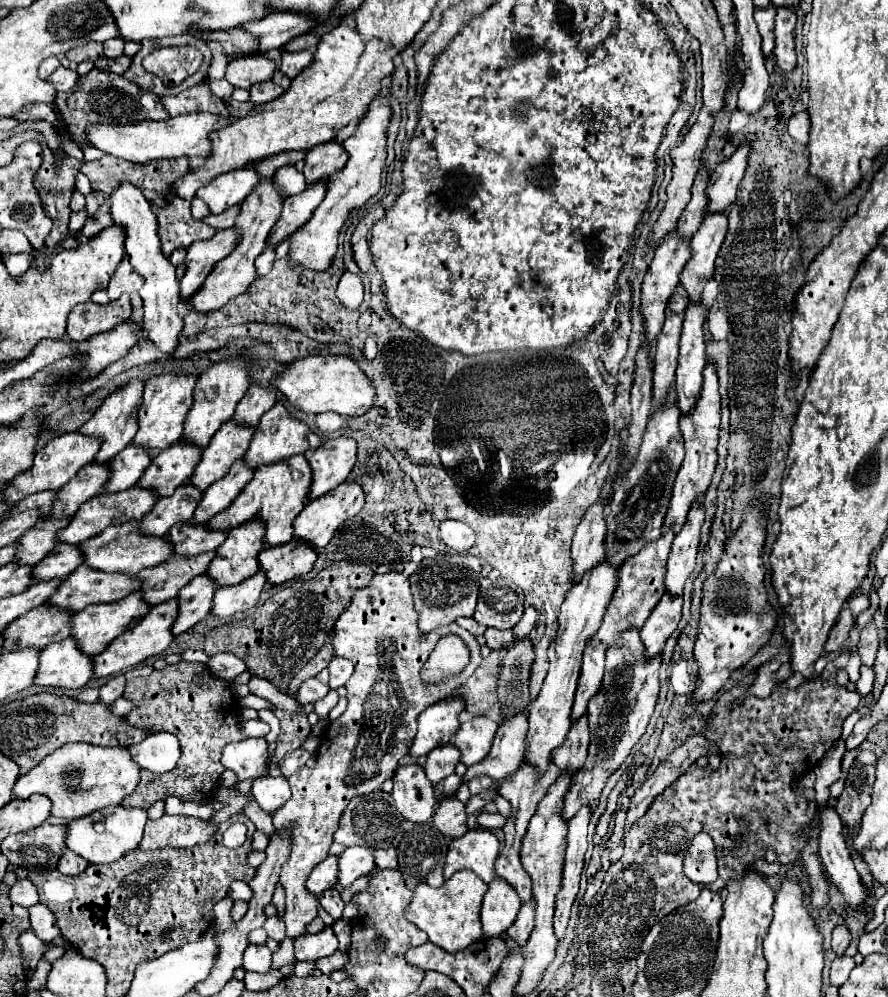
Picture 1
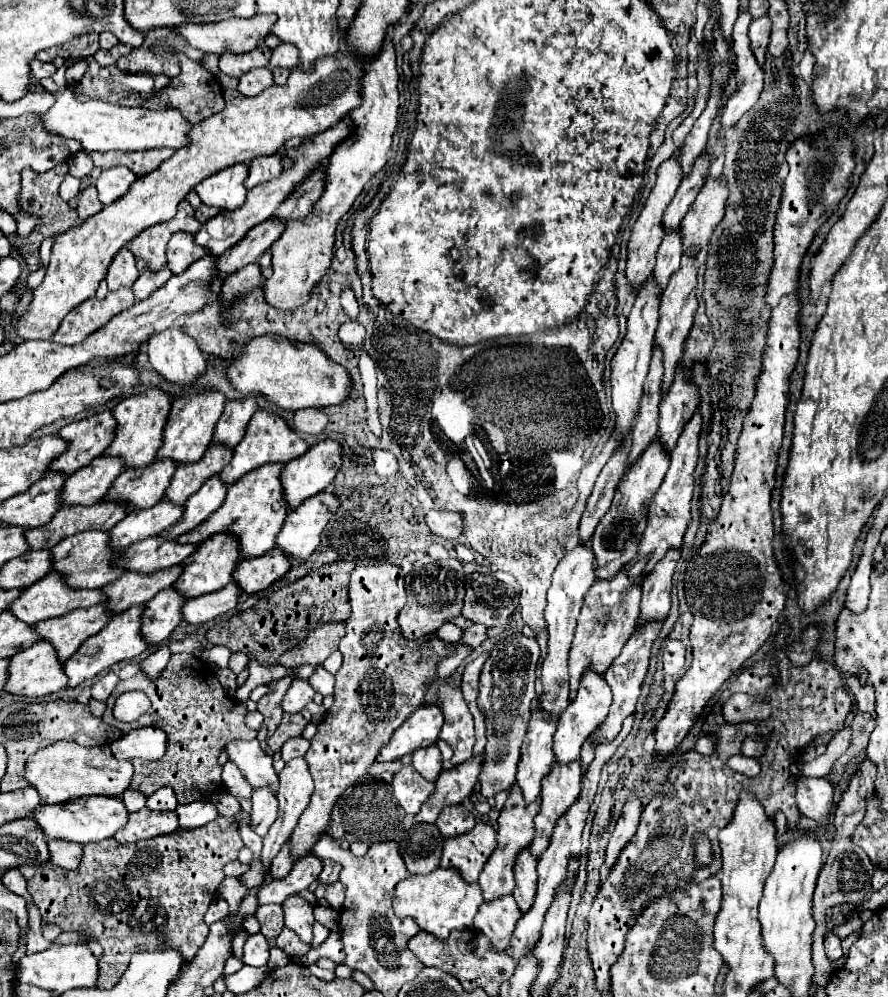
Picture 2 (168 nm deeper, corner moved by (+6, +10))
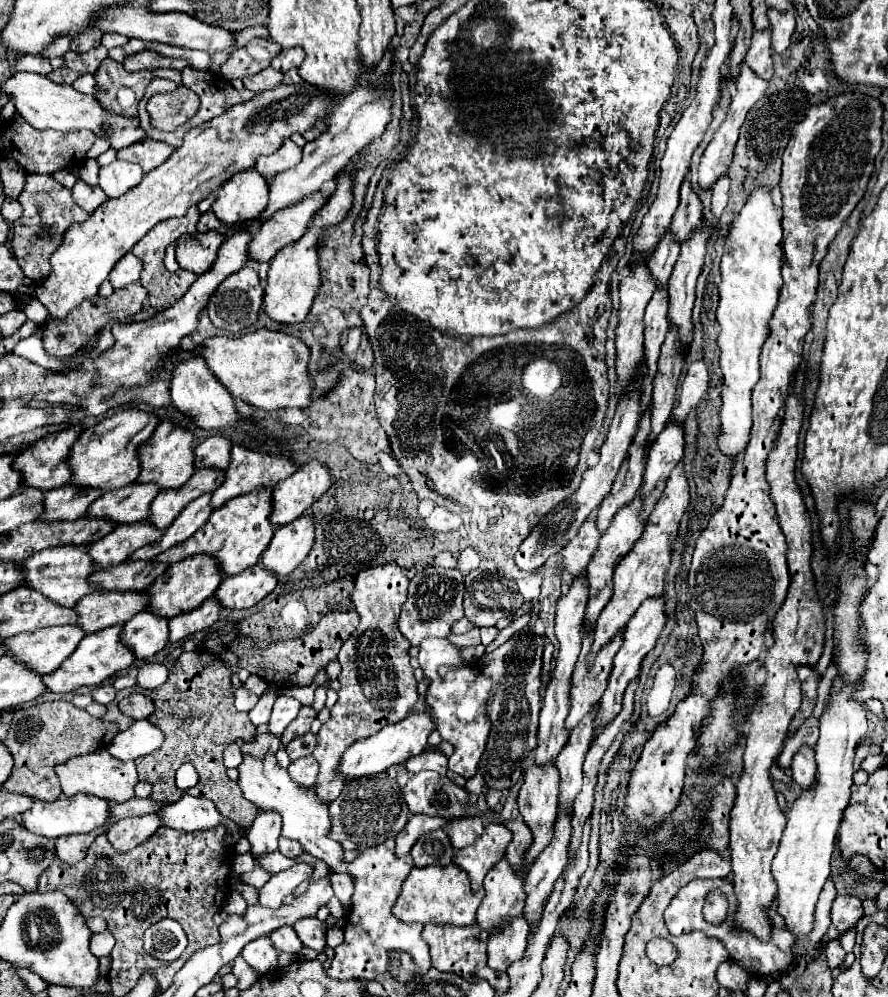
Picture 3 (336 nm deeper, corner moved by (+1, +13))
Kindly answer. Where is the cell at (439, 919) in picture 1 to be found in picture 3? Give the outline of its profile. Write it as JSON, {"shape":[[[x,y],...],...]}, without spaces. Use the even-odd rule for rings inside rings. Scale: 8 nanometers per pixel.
{"shape":[[[457,864],[449,866],[425,866],[413,868],[409,878],[403,882],[401,894],[393,906],[395,918],[401,922],[435,922],[435,924],[453,924],[453,926],[471,926],[475,924],[477,908],[483,900],[483,890],[473,892],[467,872]]]}

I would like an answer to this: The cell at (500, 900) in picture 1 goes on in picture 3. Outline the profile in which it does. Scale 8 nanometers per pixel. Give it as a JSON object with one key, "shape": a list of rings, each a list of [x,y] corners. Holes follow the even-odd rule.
{"shape":[[[523,916],[511,920],[511,924],[499,926],[499,934],[493,932],[489,936],[489,966],[493,970],[505,972],[509,964],[523,958],[527,948],[527,922]]]}

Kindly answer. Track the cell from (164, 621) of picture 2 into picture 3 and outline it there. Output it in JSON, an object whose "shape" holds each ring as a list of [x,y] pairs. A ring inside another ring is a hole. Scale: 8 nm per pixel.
{"shape":[[[147,610],[135,614],[127,626],[123,626],[121,642],[135,654],[137,660],[151,658],[161,652],[169,640],[169,620],[163,620],[155,614],[147,614]]]}

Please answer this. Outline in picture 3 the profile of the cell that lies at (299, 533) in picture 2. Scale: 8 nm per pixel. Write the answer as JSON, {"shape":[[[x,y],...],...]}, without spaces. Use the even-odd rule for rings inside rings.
{"shape":[[[301,516],[299,520],[277,528],[271,546],[267,546],[261,558],[261,564],[279,578],[291,574],[309,554],[315,540],[313,532],[315,524],[311,516]]]}

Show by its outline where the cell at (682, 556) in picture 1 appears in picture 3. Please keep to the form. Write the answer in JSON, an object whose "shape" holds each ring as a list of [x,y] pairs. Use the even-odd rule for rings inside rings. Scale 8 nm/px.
{"shape":[[[661,596],[661,598],[647,598],[639,606],[639,610],[631,618],[631,622],[627,624],[627,628],[623,632],[623,646],[615,656],[613,670],[611,670],[611,676],[609,676],[609,684],[607,684],[607,690],[603,692],[603,698],[601,698],[601,704],[599,704],[599,718],[595,718],[593,738],[599,734],[599,730],[603,730],[603,726],[607,726],[607,722],[611,722],[611,718],[615,718],[619,714],[623,692],[629,686],[629,682],[639,676],[641,660],[645,658],[645,654],[649,650],[653,650],[653,646],[655,646],[655,642],[657,642],[657,638],[659,638],[659,634],[665,626],[665,620],[667,620],[667,616],[665,616],[665,596]]]}

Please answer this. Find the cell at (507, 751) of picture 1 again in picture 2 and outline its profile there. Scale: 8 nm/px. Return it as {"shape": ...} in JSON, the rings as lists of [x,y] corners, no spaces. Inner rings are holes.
{"shape":[[[482,755],[468,759],[462,765],[456,765],[448,771],[442,771],[436,789],[430,795],[430,799],[422,805],[420,813],[414,817],[416,823],[434,823],[446,805],[462,803],[464,797],[468,797],[478,781],[478,761],[482,761]]]}

